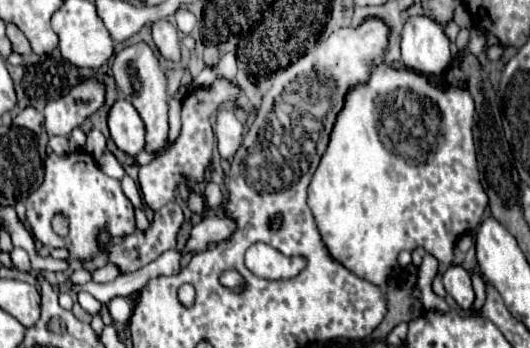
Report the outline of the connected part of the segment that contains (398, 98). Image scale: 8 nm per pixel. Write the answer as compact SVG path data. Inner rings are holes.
M388 63L374 65L366 83L358 83L346 91L344 105L342 105L340 113L336 115L336 123L334 123L332 133L330 133L328 147L326 147L326 151L320 159L320 165L318 165L318 169L310 181L310 187L308 187L308 205L314 213L314 219L318 223L322 239L324 239L324 243L334 259L344 263L356 275L360 275L360 277L364 277L380 287L386 283L386 275L392 271L392 267L396 265L398 253L404 249L414 251L416 247L422 247L426 253L434 255L440 263L450 263L456 239L462 233L472 233L478 227L478 223L484 215L484 209L488 205L488 195L484 193L484 189L480 185L476 145L474 145L474 135L472 135L474 113L476 113L474 97L470 95L470 91L466 87L452 87L452 85L440 87L440 85L434 85L430 77L426 77L418 71L396 69Z

